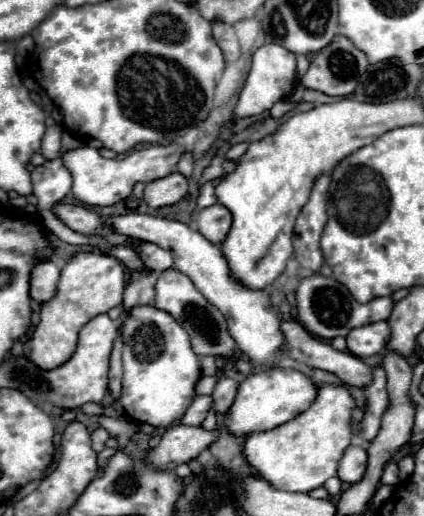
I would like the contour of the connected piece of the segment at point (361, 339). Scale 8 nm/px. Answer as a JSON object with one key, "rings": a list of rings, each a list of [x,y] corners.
{"rings":[[[379,321],[379,323],[371,323],[359,329],[353,329],[347,335],[347,347],[353,355],[365,359],[369,355],[377,355],[379,351],[383,353],[383,349],[387,347],[391,329],[387,321]]]}

